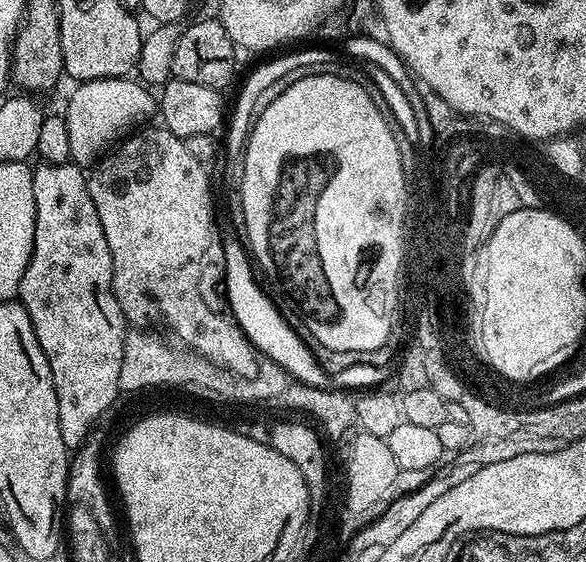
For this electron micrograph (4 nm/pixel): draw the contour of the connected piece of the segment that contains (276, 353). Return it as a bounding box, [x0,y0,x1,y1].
[222,237,332,390]

